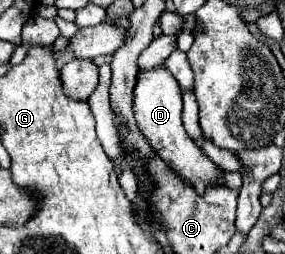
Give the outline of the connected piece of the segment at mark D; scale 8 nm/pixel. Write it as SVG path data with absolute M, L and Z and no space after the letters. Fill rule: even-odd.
M165 64L157 66L157 70L143 70L137 76L137 84L133 90L133 114L139 130L149 140L151 148L177 172L181 178L193 182L197 194L203 194L209 184L219 184L221 170L195 146L195 142L187 136L181 122L181 90L173 74L165 70Z

